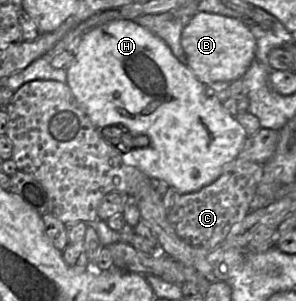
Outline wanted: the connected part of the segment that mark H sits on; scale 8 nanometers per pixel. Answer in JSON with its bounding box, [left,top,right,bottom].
[66,19,248,193]

